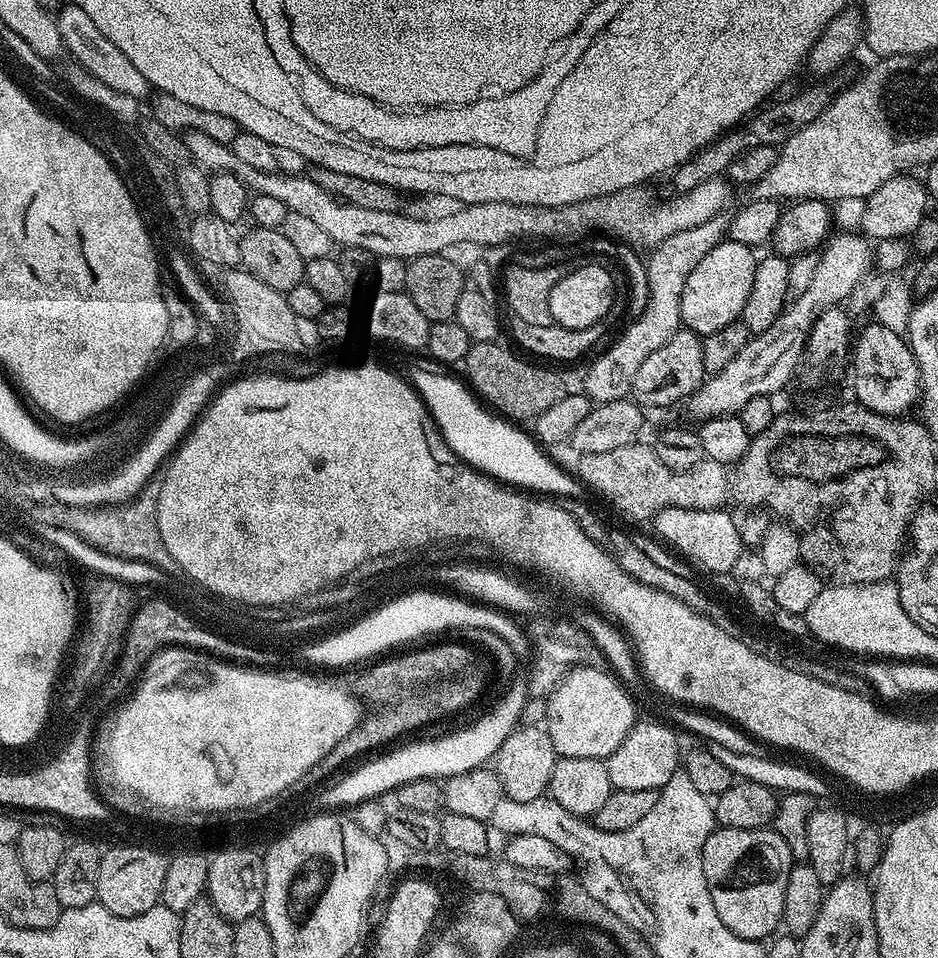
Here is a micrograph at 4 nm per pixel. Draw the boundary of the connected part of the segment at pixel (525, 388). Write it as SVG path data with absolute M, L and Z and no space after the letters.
M473 343L471 350L462 362L462 368L468 371L467 383L473 393L489 409L495 410L501 417L512 422L520 420L535 421L544 410L550 410L556 402L566 395L564 380L556 372L551 372L551 367L541 366L523 355L515 356L508 348L503 348L503 343L491 344Z

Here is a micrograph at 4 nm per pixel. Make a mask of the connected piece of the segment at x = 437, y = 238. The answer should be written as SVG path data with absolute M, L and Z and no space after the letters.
M189 131L183 139L189 148L191 159L201 168L212 172L232 172L246 185L249 193L270 194L274 198L282 198L282 202L286 202L291 211L311 218L330 237L333 245L366 250L373 258L385 256L405 262L416 262L421 258L431 258L449 251L448 222L427 218L415 220L412 216L403 216L400 212L387 212L384 208L367 208L364 204L343 204L308 176L300 176L295 180L292 176L283 176L280 170L263 172L248 166L246 162L235 157L229 145L220 144L206 134Z

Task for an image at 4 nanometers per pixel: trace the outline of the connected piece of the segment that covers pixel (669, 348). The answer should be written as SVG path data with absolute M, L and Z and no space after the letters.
M681 327L665 344L660 344L654 354L650 354L638 366L630 385L631 399L645 409L668 408L679 400L687 401L692 393L704 383L706 373L702 366L701 337L689 328Z

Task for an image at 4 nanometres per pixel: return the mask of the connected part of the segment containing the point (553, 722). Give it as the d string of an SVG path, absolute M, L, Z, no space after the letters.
M573 667L547 697L546 731L557 757L604 760L637 723L633 697L623 692L619 679L607 674L598 668Z

